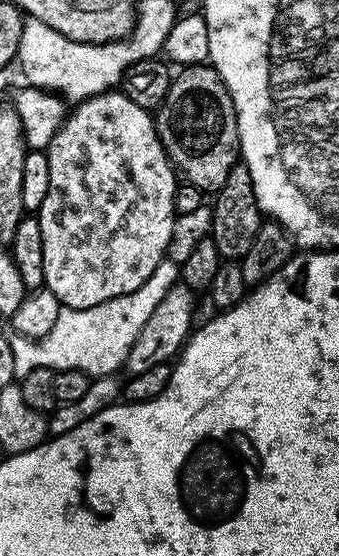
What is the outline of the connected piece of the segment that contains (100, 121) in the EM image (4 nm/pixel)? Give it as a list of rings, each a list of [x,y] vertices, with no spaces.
[[[116,88],[106,90],[104,94],[94,94],[91,98],[82,99],[75,111],[68,113],[63,120],[63,126],[53,136],[53,140],[48,144],[45,151],[49,160],[49,192],[37,212],[39,223],[41,224],[41,244],[45,252],[45,280],[43,286],[53,296],[57,296],[60,307],[68,310],[80,310],[81,308],[93,308],[97,304],[105,304],[117,296],[125,296],[149,276],[167,258],[169,248],[169,236],[173,236],[173,224],[175,223],[175,188],[177,185],[177,175],[167,158],[167,153],[163,150],[161,140],[155,131],[155,120],[152,111],[141,108],[141,104],[133,104],[129,96],[125,96],[122,89]]]

